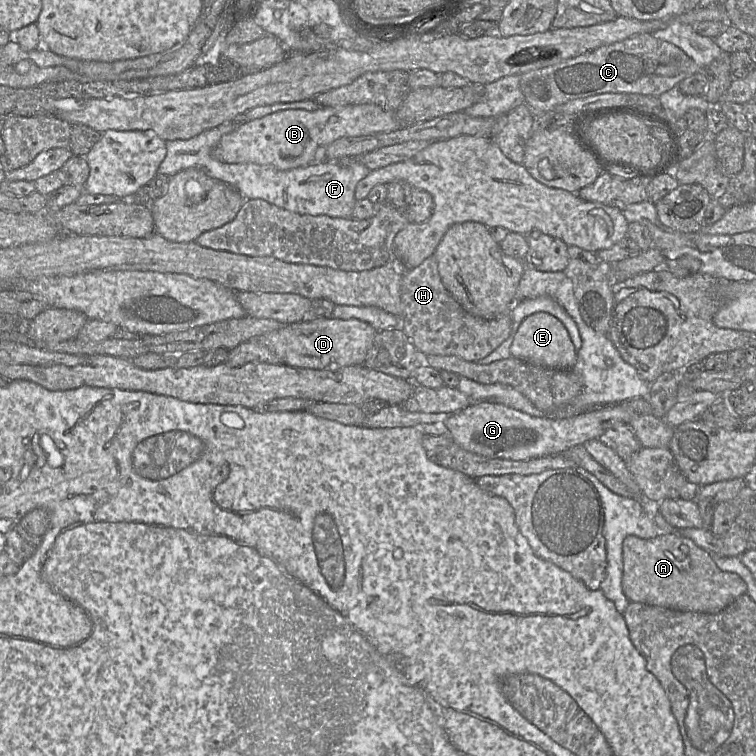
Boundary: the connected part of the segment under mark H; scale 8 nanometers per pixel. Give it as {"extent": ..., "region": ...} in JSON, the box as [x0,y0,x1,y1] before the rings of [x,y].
{"extent":[400,255,511,362],"region":[[[434,255],[402,275],[403,316],[400,327],[425,355],[458,356],[478,362],[498,348],[511,333],[511,315],[484,319],[468,313],[445,288]]]}

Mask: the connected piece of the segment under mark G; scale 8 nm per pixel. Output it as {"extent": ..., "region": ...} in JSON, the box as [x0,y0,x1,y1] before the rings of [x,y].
{"extent":[446,402,647,460],"region":[[[472,402],[469,406],[466,408],[451,414],[448,416],[446,420],[446,427],[447,431],[453,441],[458,444],[461,448],[463,448],[466,451],[479,454],[482,456],[486,456],[489,458],[501,458],[501,459],[509,459],[509,460],[529,460],[532,458],[538,458],[538,457],[544,457],[544,456],[549,456],[549,455],[554,455],[554,454],[559,454],[573,446],[583,444],[588,440],[591,439],[598,439],[607,429],[611,428],[615,424],[630,424],[635,418],[637,418],[640,415],[647,415],[647,414],[639,414],[635,410],[633,410],[631,407],[629,407],[626,403],[622,402],[619,404],[614,404],[614,405],[606,405],[603,407],[595,407],[593,409],[587,410],[584,413],[581,413],[575,417],[571,418],[549,418],[549,417],[534,417],[529,414],[526,414],[522,411],[510,408],[504,404],[500,403],[494,403],[494,402]]]}

